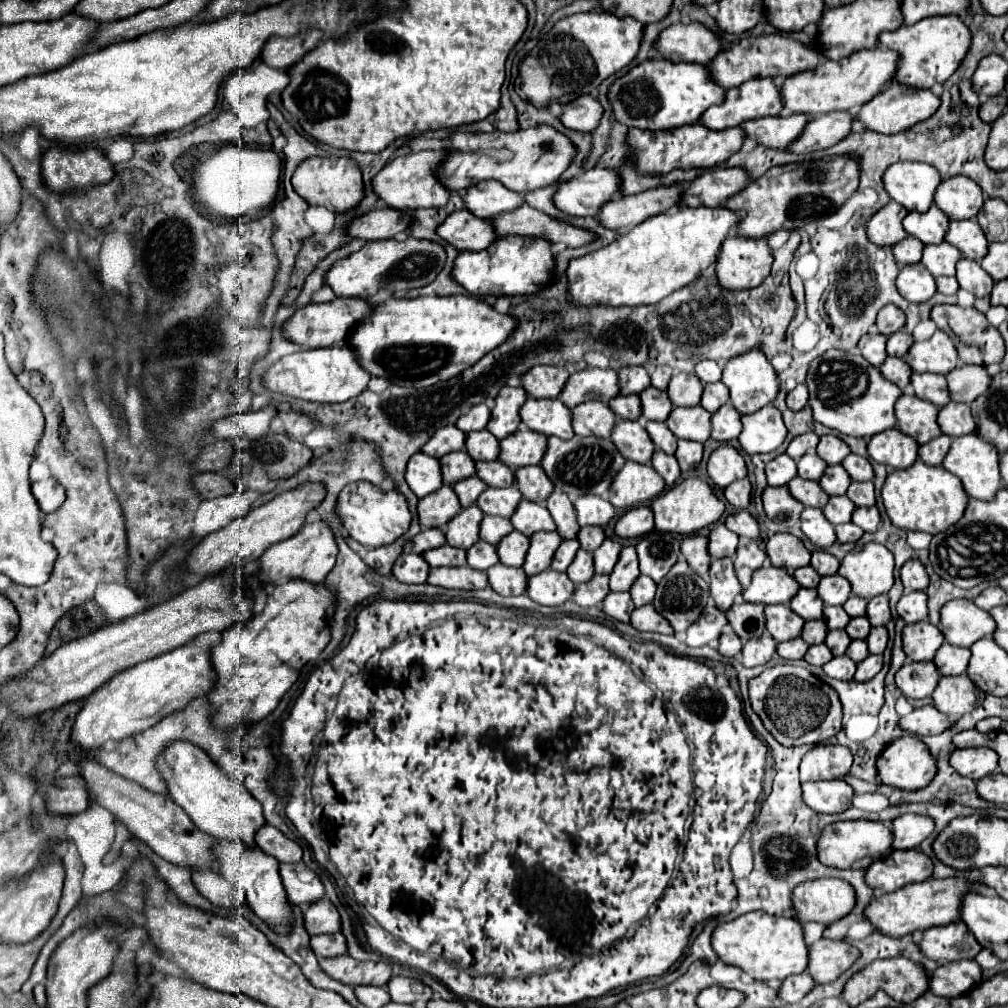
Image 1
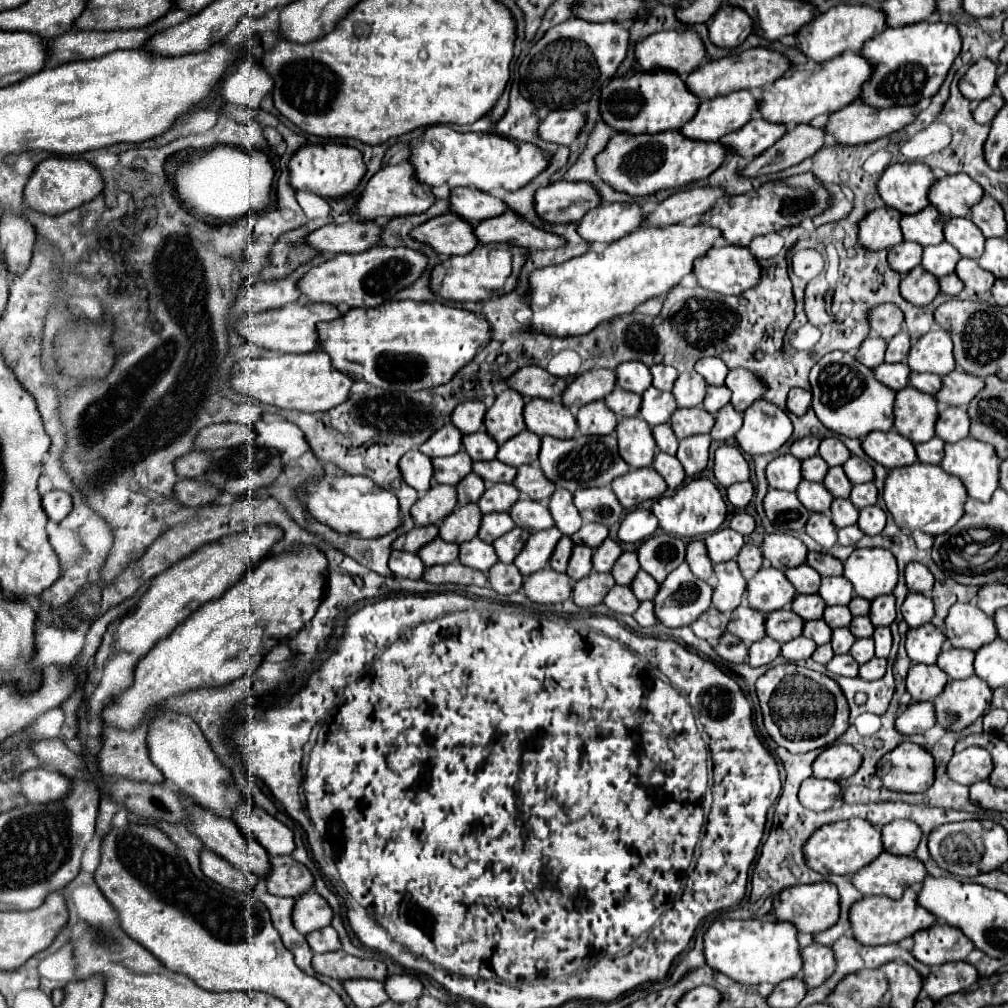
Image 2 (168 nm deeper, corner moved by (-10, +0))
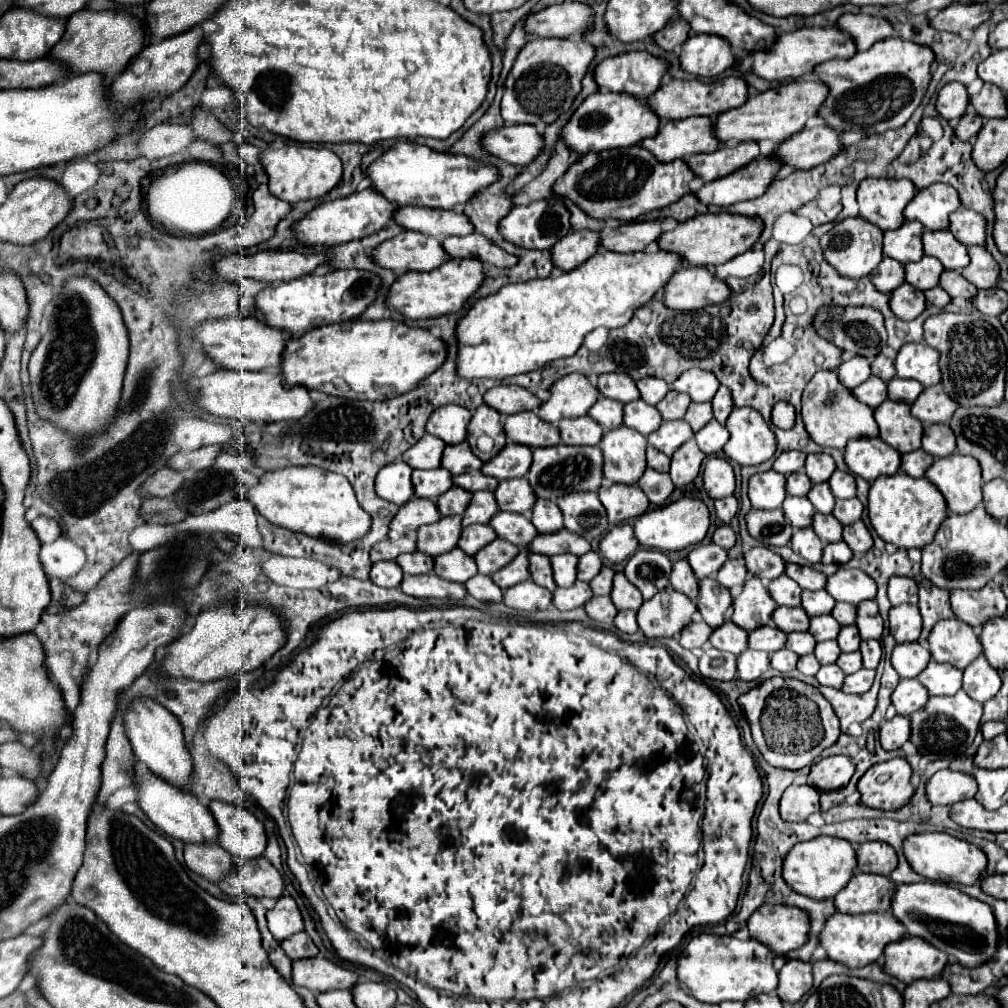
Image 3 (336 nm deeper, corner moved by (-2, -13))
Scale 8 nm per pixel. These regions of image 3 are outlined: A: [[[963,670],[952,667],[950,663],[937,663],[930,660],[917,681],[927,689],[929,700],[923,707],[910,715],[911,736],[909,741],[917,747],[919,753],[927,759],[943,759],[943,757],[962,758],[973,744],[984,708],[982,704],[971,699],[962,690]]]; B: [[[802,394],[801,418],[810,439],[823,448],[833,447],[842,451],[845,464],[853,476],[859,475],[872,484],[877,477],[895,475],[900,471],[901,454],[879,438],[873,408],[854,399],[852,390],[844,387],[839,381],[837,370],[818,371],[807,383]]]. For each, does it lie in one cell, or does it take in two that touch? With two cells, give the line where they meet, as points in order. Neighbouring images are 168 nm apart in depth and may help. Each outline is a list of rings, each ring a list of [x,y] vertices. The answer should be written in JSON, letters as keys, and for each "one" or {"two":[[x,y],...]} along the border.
{"A":{"two":[[961,690],[957,690],[950,695],[929,696]]},"B":{"two":[[878,436],[852,438],[844,446],[843,452]]}}

